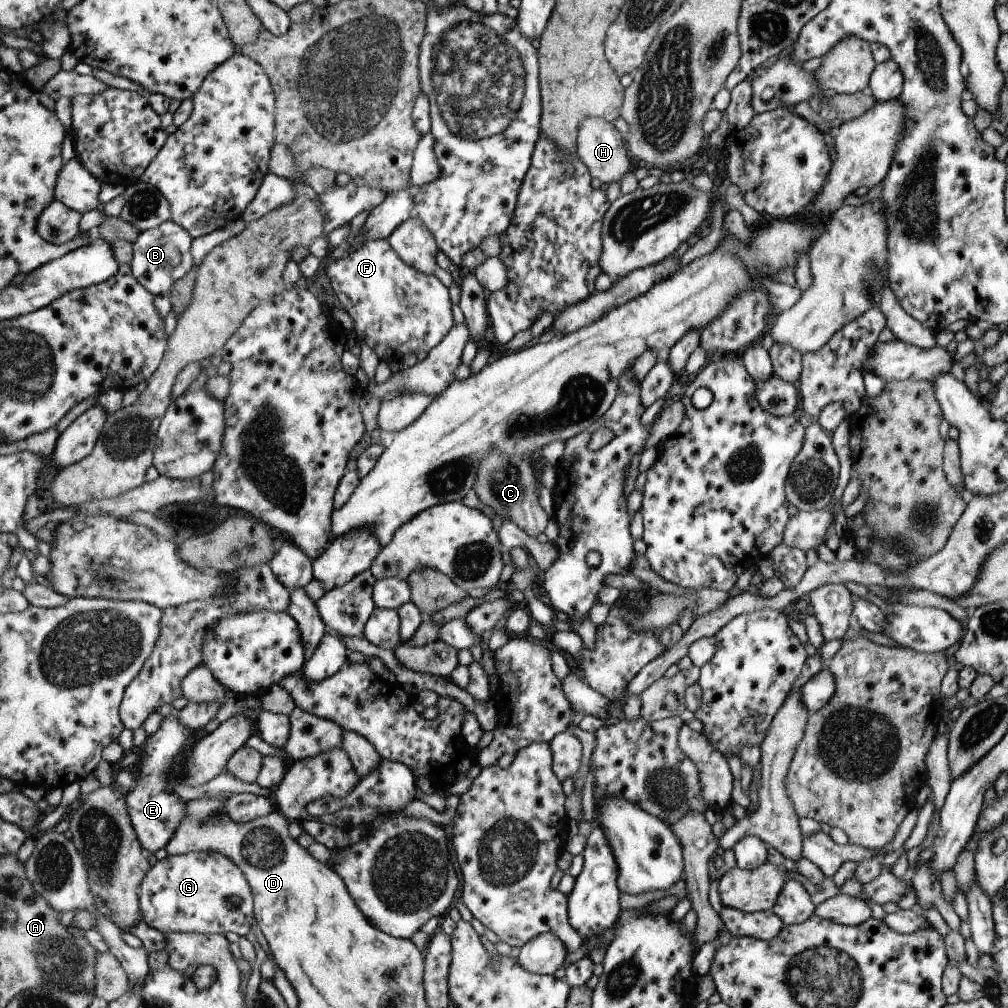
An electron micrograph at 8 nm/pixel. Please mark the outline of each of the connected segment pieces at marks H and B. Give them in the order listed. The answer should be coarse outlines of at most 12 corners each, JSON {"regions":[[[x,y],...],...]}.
{"regions":[[[585,117],[575,154],[603,184],[629,172],[624,140],[610,122]],[[175,221],[141,232],[131,271],[156,296],[191,266],[191,233]]]}

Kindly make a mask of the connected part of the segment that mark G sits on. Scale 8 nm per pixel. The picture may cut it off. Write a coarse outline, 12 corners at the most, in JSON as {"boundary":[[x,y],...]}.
{"boundary":[[221,853],[167,856],[142,882],[164,933],[249,934],[254,894]]}

